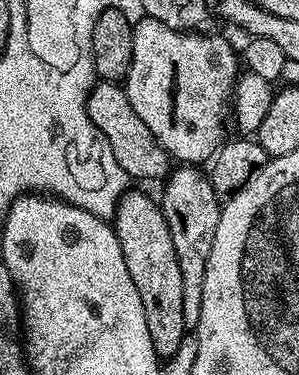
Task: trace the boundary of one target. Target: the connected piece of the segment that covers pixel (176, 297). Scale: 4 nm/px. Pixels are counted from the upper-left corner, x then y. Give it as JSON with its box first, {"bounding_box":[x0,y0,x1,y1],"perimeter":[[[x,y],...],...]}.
{"bounding_box":[111,191,187,359],"perimeter":[[[127,191],[121,196],[117,212],[111,218],[111,224],[117,233],[119,247],[123,247],[127,271],[131,271],[131,279],[139,291],[139,299],[143,299],[143,315],[147,315],[147,331],[151,334],[151,347],[155,347],[158,358],[168,359],[175,355],[187,334],[183,323],[183,275],[179,275],[179,259],[175,255],[175,243],[171,243],[171,231],[167,227],[167,219],[160,204],[154,198],[152,201],[145,193],[133,192]]]}

